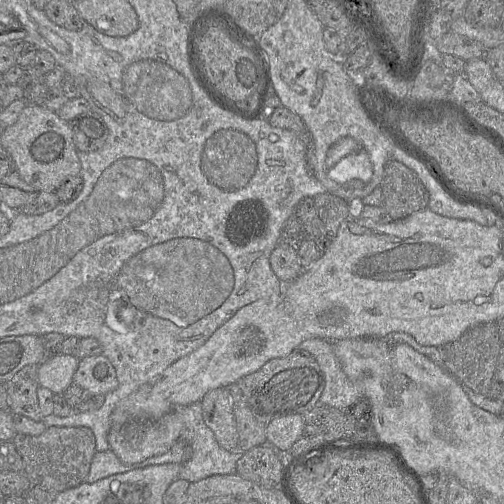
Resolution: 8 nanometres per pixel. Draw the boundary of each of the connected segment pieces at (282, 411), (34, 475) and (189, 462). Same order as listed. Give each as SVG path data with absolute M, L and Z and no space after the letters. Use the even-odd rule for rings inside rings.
M301 349L267 361L260 369L237 381L255 418L268 424L273 418L287 414L304 414L319 400L324 387L323 374L313 356Z
M51 426L37 436L16 433L12 439L24 462L24 473L32 486L58 494L86 482L96 451L96 439L87 427Z
M201 401L189 405L175 406L173 411L180 415L184 424L180 440L191 449L191 456L185 462L181 463L178 479L183 479L192 483L212 475L228 475L236 473L237 462L244 452L239 449L228 451L219 445L214 433L206 425L203 419Z

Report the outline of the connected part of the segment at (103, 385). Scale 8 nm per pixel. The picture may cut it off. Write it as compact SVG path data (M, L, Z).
M103 354L79 359L73 382L85 391L103 395L118 386L116 370Z

